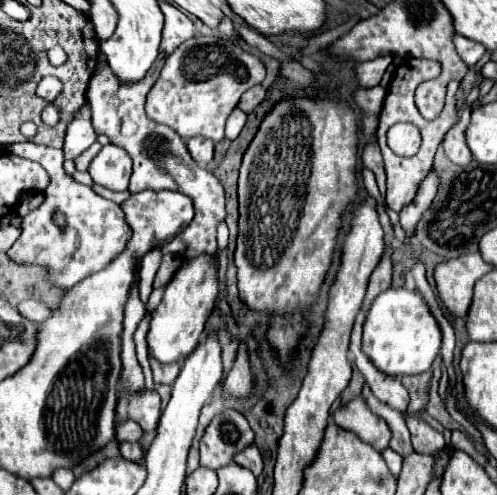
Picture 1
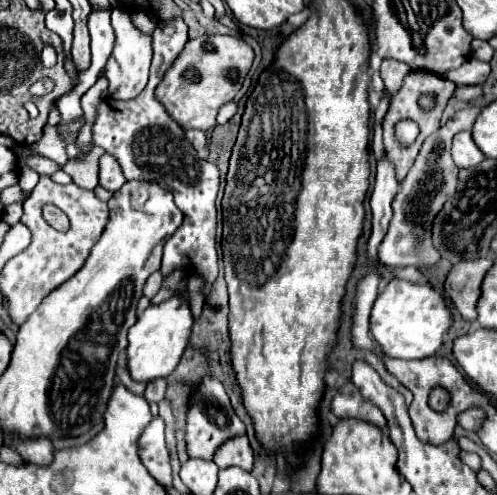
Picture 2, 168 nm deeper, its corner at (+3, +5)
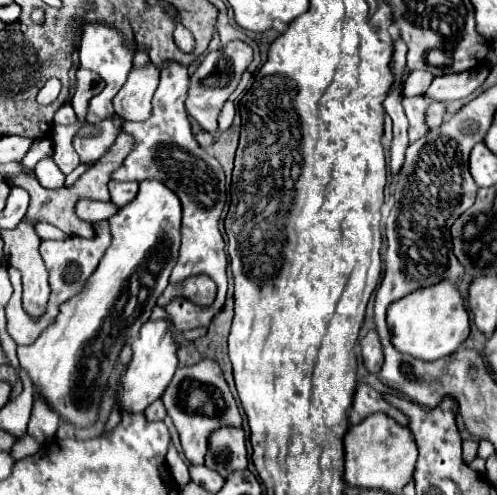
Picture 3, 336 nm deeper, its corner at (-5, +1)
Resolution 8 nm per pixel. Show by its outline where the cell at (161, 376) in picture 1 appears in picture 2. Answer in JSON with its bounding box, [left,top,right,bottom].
[144,378,166,402]

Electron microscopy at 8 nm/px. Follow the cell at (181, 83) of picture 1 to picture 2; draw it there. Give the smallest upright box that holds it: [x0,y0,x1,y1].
[156,36,254,130]

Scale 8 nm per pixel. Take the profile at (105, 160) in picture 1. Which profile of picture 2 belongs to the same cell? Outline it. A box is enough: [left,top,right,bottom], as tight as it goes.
[100,154,126,192]

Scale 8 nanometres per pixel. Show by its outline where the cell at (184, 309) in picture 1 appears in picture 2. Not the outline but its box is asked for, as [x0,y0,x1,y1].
[128,298,192,382]

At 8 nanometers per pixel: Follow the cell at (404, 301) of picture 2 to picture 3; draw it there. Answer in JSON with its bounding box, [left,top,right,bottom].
[386,280,470,362]

